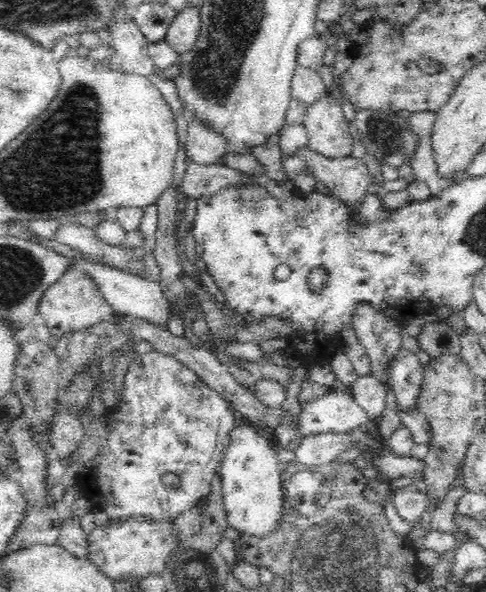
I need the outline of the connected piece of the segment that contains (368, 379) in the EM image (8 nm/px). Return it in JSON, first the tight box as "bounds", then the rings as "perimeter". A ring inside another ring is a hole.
{"bounds":[347,374,388,421],"perimeter":[[[371,374],[359,375],[347,388],[353,400],[367,413],[369,421],[377,420],[385,408],[388,385]]]}

